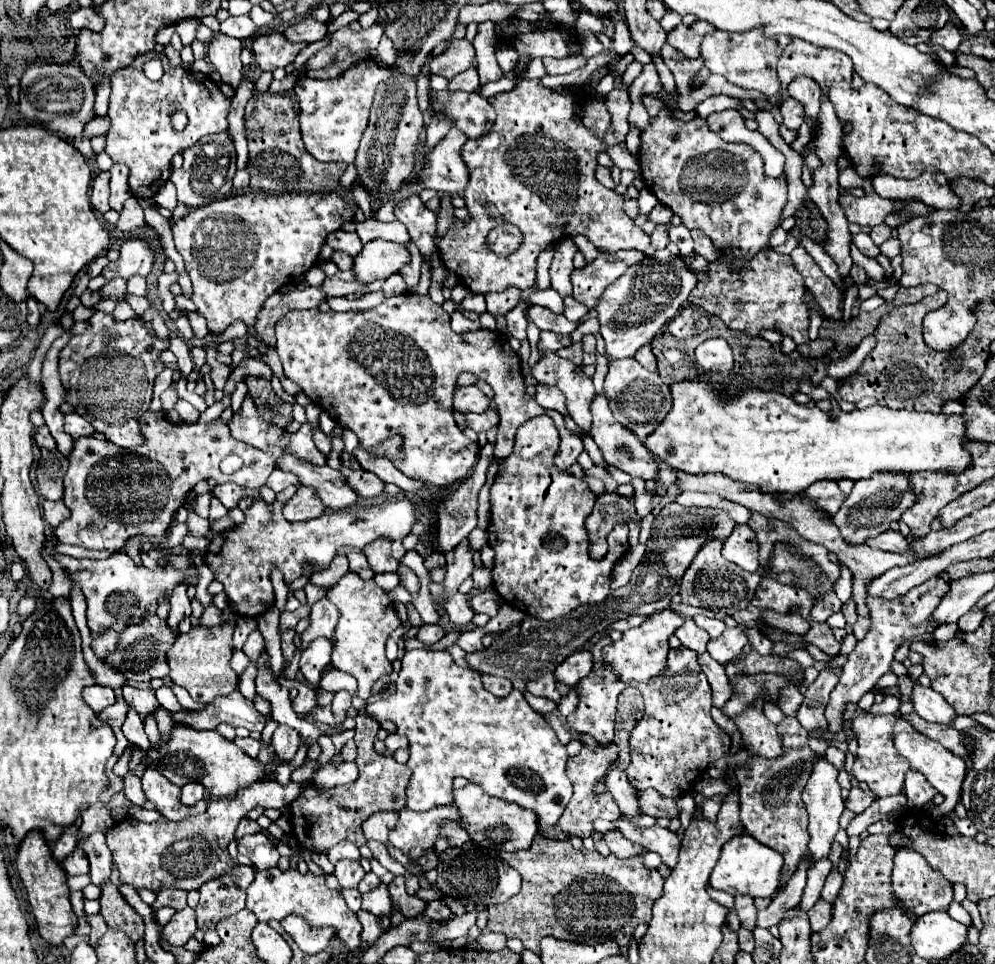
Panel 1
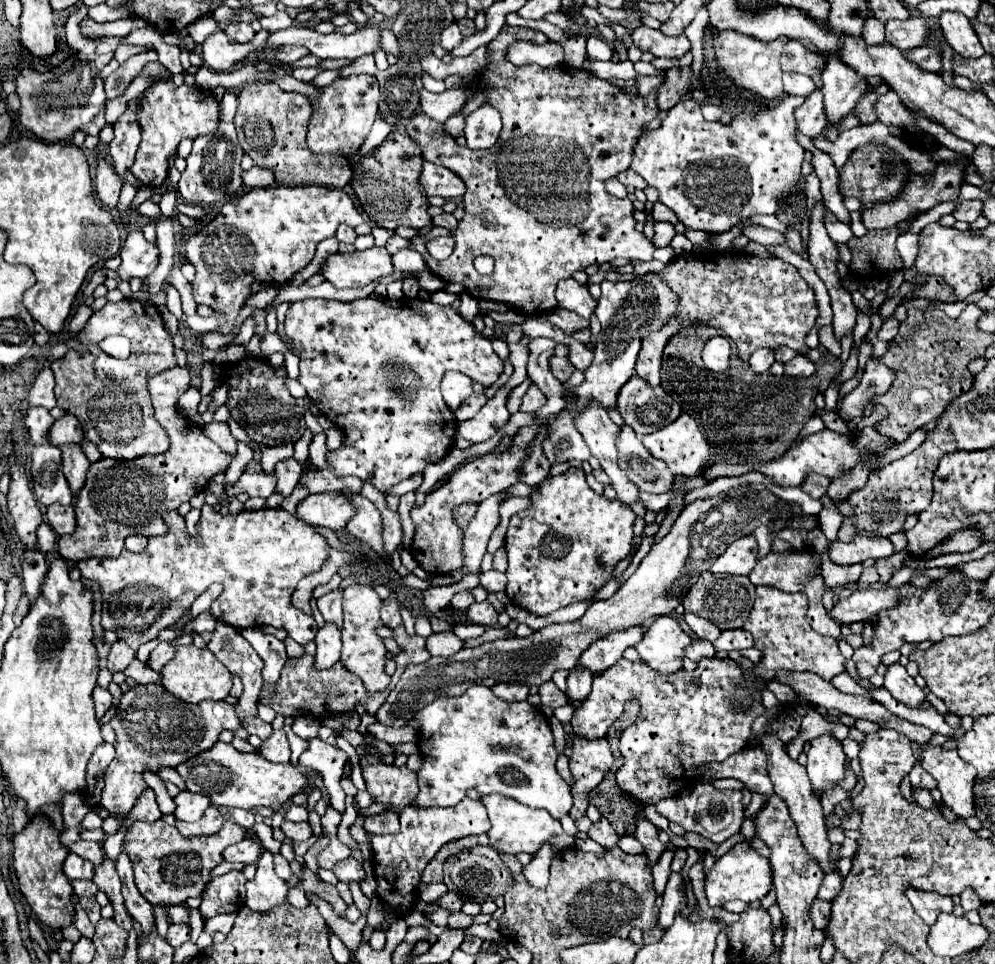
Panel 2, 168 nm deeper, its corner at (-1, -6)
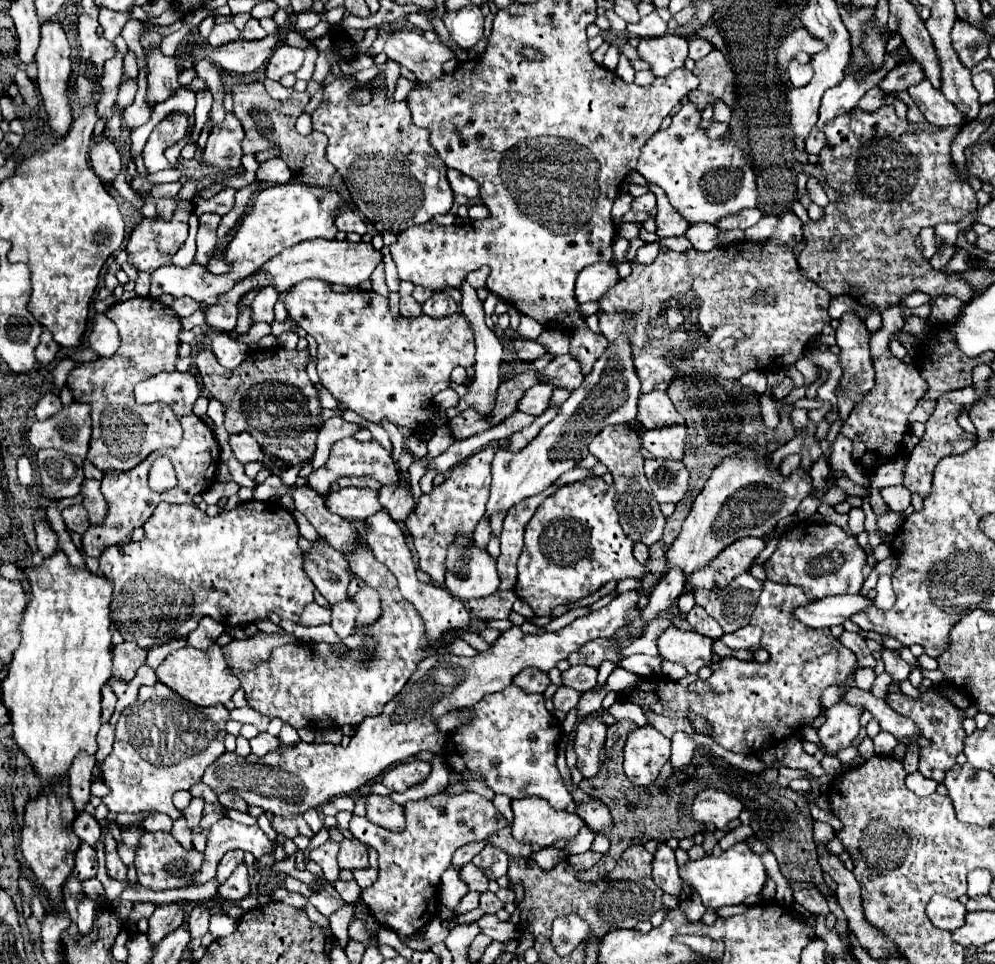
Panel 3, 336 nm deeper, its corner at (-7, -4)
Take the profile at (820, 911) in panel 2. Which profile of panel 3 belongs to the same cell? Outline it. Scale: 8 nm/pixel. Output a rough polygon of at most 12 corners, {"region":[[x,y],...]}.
{"region":[[818,888],[796,890],[794,900],[812,914],[828,914]]}

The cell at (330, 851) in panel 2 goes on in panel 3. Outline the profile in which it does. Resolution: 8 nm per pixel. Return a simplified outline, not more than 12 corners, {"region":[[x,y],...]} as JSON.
{"region":[[326,842],[310,850],[328,882],[338,880],[338,844]]}

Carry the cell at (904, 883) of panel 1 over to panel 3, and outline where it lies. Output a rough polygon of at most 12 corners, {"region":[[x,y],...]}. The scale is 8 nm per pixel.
{"region":[[932,896],[926,912],[932,924],[950,932],[964,926],[958,900]]}

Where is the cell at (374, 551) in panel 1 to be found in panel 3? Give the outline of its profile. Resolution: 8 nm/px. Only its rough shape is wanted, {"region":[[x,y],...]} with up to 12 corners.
{"region":[[410,480],[380,488],[380,504],[396,522],[414,508]]}

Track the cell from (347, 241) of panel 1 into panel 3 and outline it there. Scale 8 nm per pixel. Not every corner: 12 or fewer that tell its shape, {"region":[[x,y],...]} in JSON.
{"region":[[356,212],[336,216],[342,232],[366,234],[366,224]]}

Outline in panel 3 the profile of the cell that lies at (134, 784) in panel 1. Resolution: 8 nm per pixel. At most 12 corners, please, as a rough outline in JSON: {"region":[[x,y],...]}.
{"region":[[150,814],[144,830],[172,830],[166,814]]}

